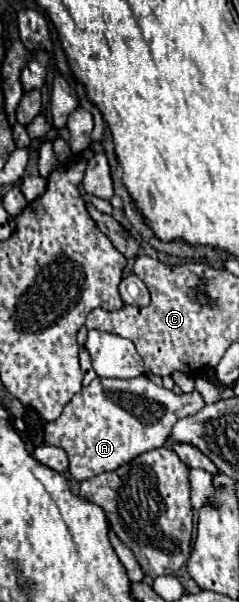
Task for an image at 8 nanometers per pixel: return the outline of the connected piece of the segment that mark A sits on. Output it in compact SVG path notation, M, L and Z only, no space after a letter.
M146 375L136 379L96 377L66 403L56 421L46 423L44 441L66 449L72 477L76 481L84 481L94 475L114 471L134 457L166 445L172 425L180 417L188 417L202 407L204 401L196 391L190 395L176 395L152 383Z

